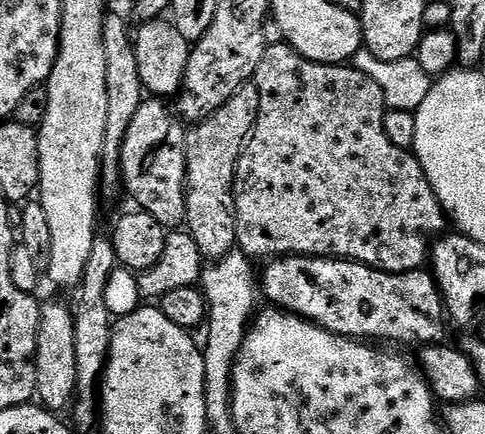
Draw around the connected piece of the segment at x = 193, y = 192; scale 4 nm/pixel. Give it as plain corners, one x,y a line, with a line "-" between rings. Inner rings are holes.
254,81
246,82
216,114
203,119
187,135
186,229
204,259
226,257
237,246
235,169
255,128
261,96

